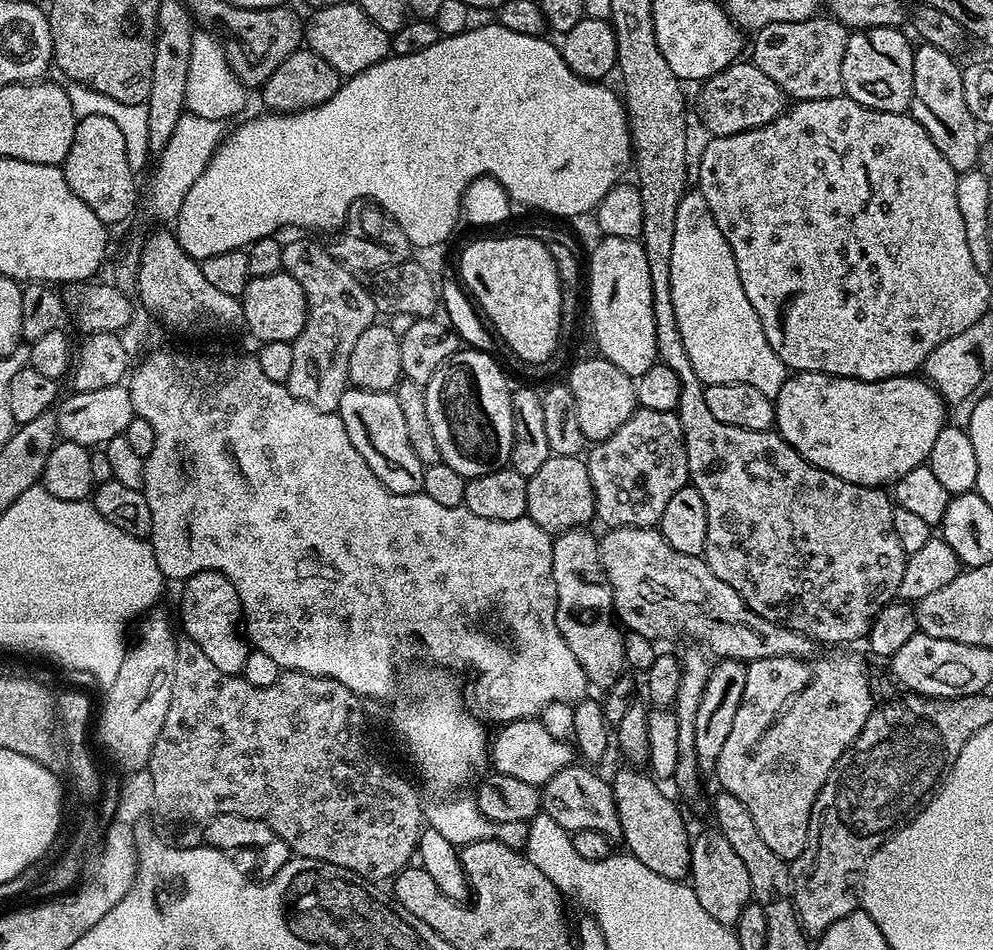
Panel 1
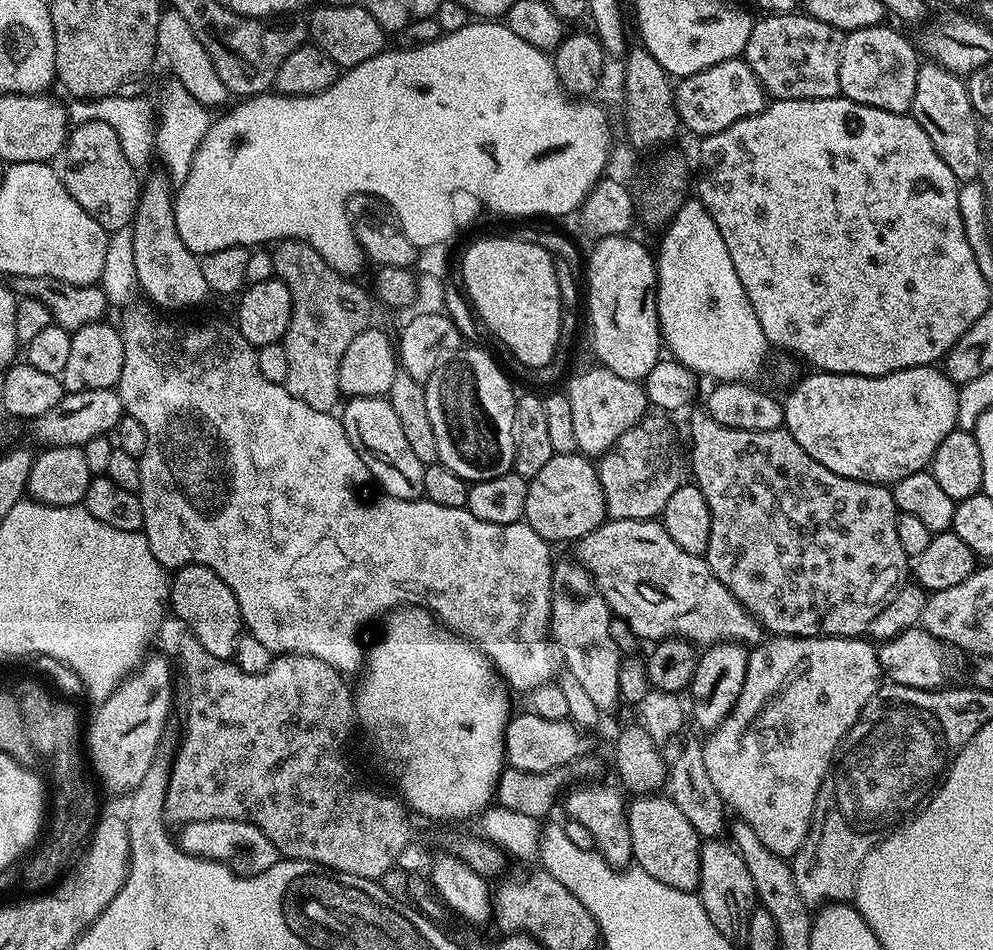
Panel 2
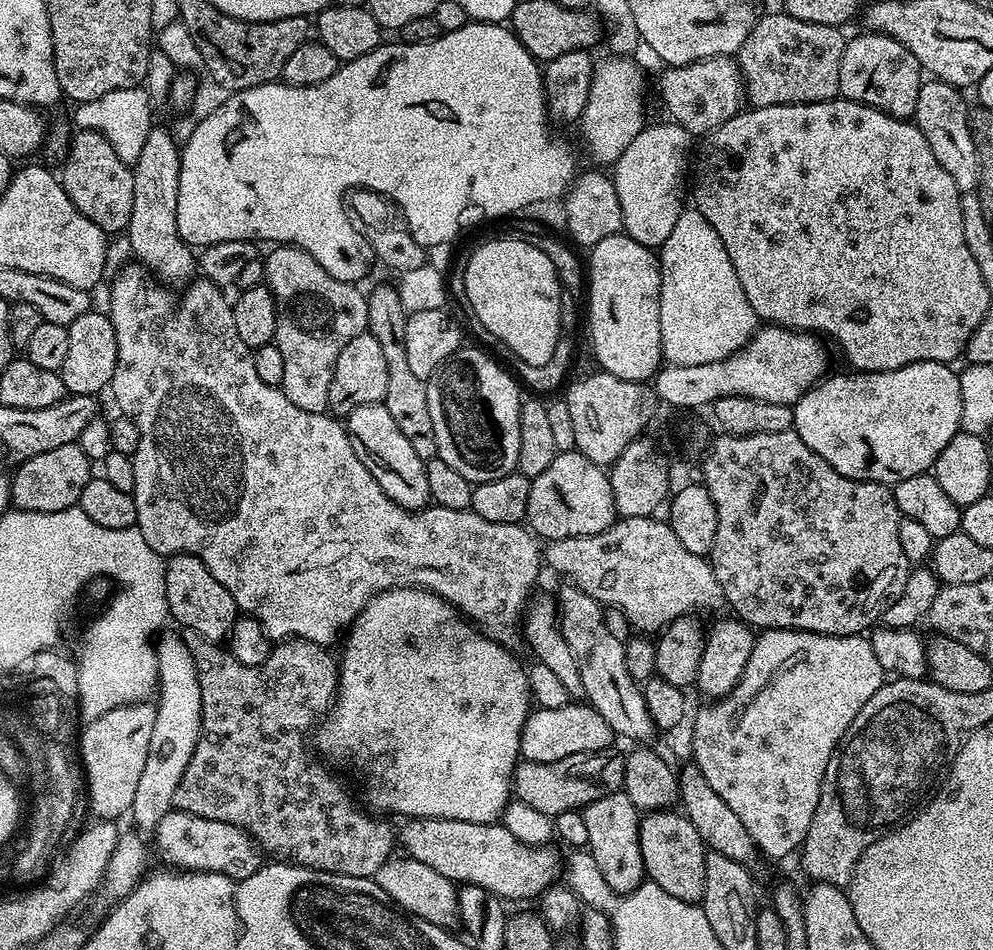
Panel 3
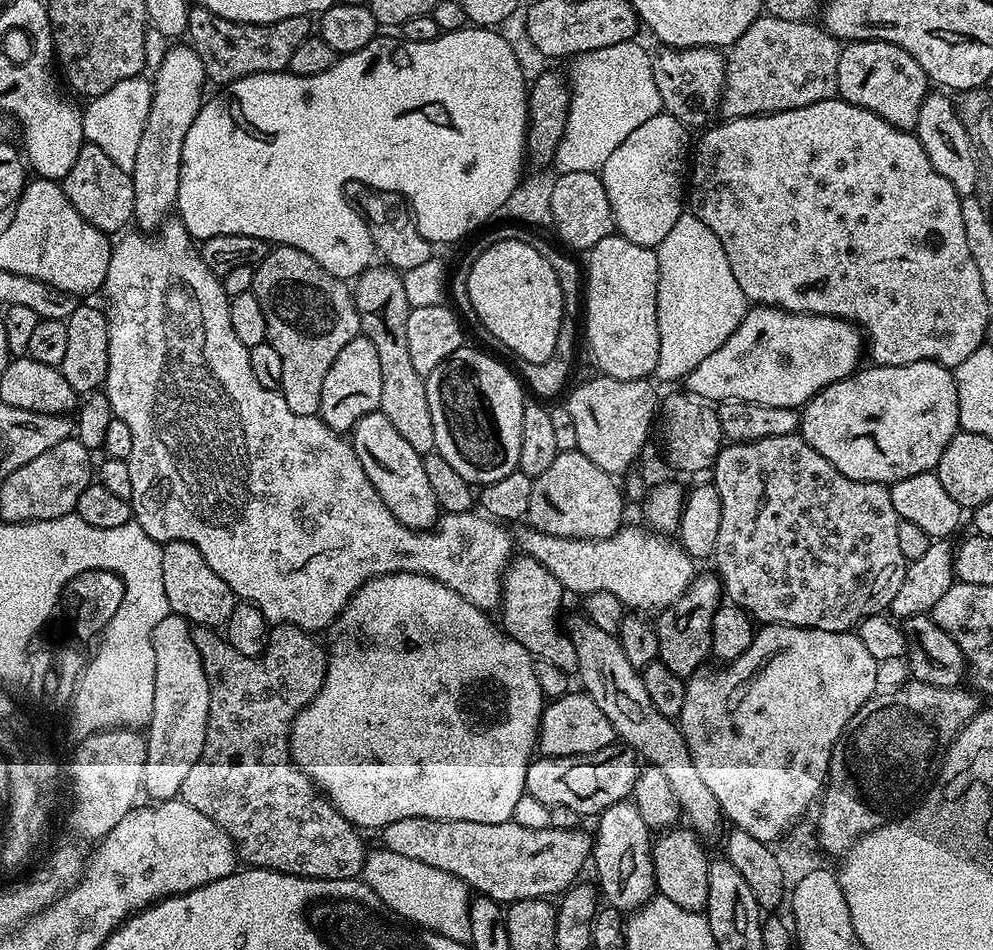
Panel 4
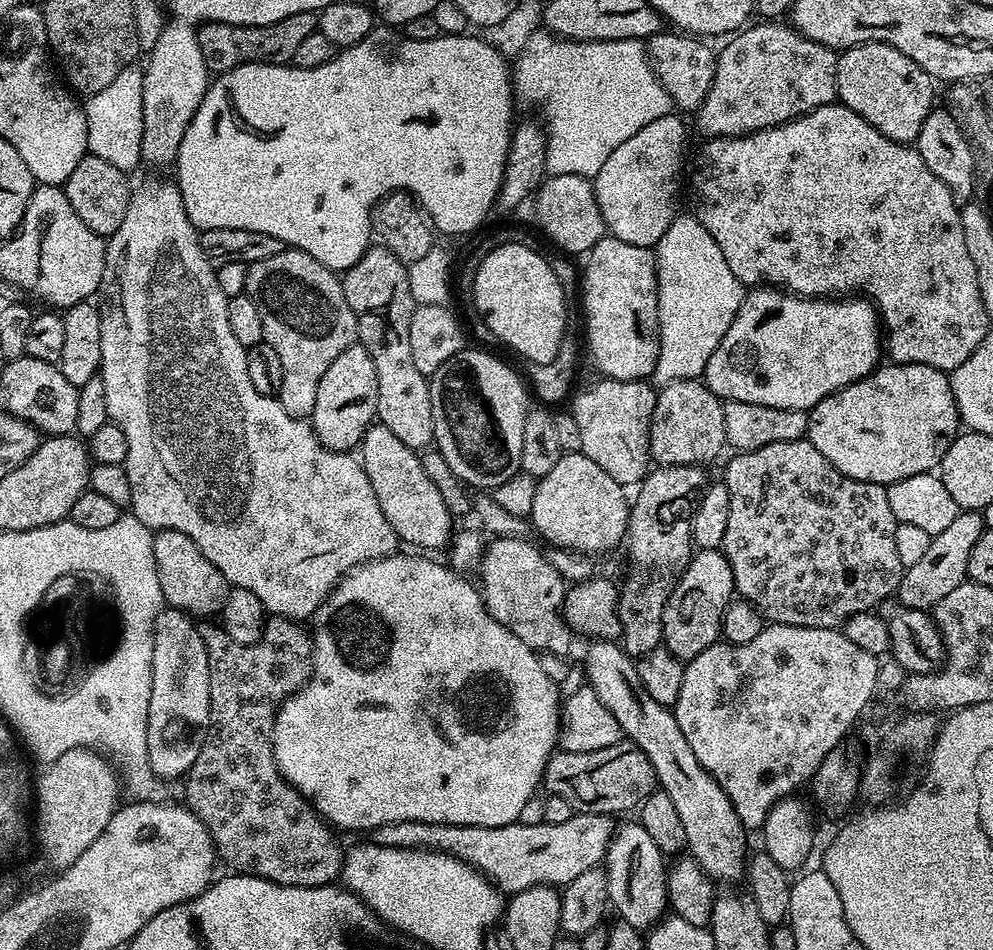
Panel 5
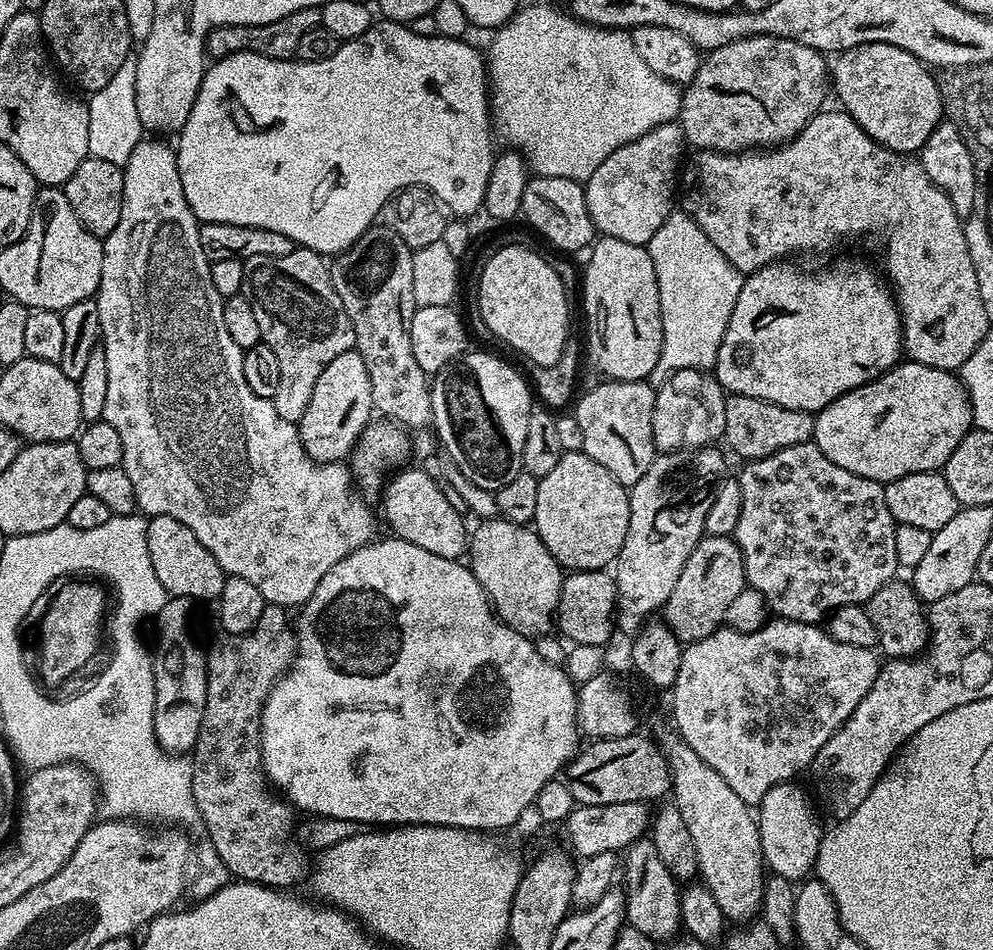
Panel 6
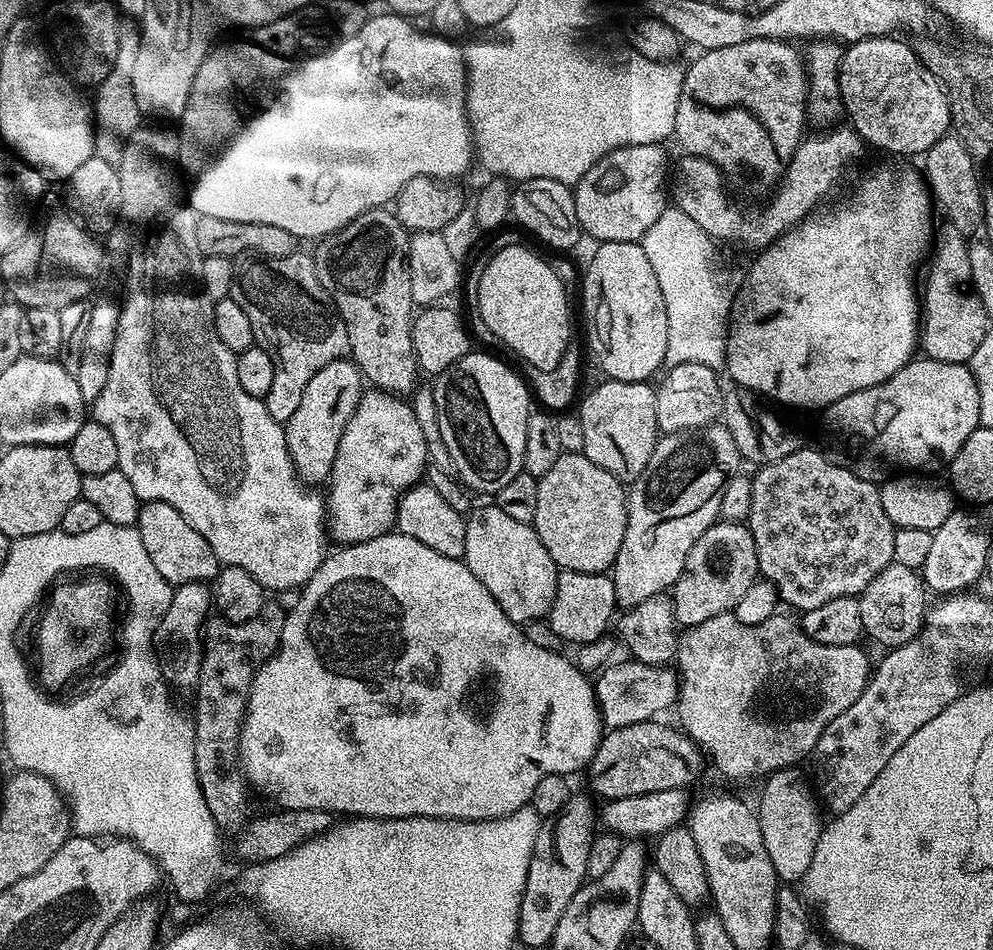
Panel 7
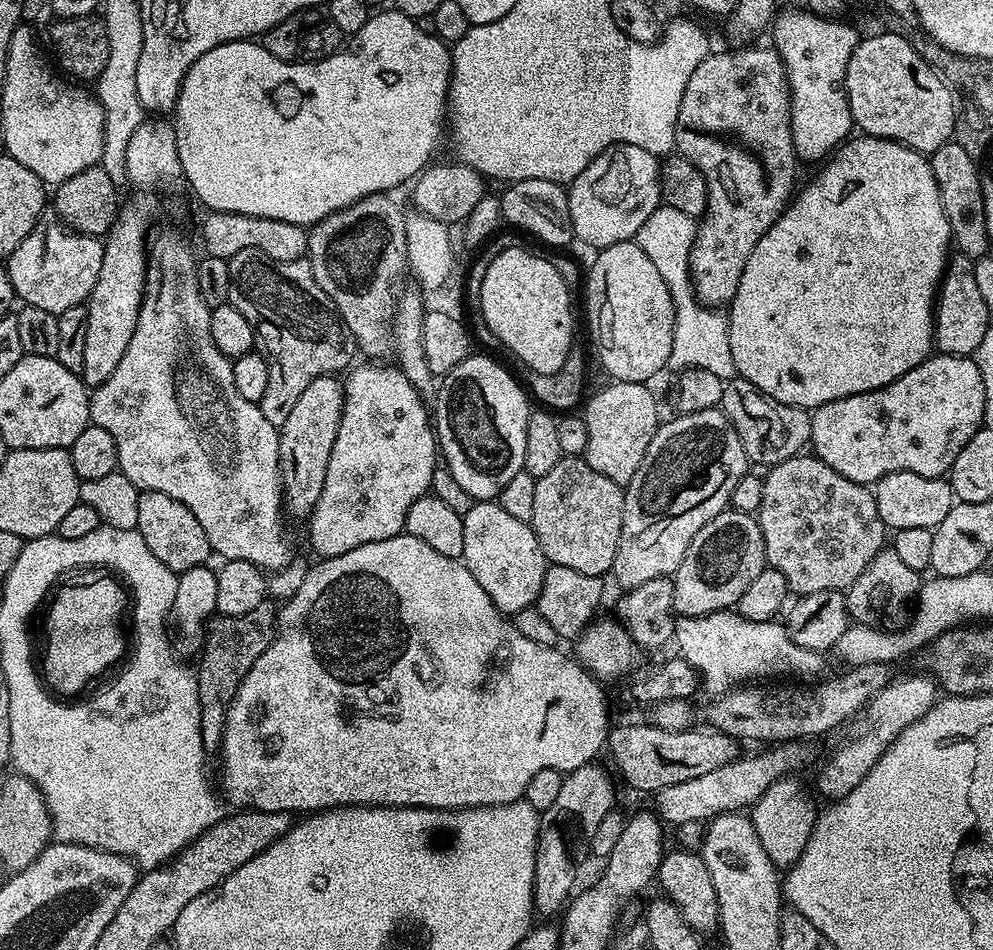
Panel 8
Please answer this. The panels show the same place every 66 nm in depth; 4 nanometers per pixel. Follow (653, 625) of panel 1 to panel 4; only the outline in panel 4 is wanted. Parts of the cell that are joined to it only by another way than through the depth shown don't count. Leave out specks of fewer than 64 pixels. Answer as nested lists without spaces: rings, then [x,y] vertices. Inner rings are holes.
[[[516,522],[511,525],[510,535],[513,545],[523,555],[534,558],[534,562],[546,566],[546,570],[550,570],[550,574],[554,574],[554,578],[558,578],[565,593],[580,592],[579,595],[585,597],[592,592],[605,592],[614,594],[624,603],[625,609],[635,610],[640,614],[659,613],[661,610],[669,608],[688,589],[692,577],[697,575],[697,565],[675,539],[659,532],[653,532],[644,526],[628,527],[622,526],[614,535],[601,540],[579,540],[578,538],[562,538],[554,534],[546,534],[527,522]]]

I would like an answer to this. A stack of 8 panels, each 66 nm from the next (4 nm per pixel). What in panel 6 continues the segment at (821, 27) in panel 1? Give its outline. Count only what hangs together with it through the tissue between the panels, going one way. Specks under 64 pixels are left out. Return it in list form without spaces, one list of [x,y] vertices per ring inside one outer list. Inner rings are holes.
[[[751,36],[711,49],[680,98],[678,123],[685,141],[693,149],[709,152],[771,150],[787,144],[825,107],[824,99],[830,96],[830,64],[824,60],[825,53],[802,46],[802,42],[773,36]]]

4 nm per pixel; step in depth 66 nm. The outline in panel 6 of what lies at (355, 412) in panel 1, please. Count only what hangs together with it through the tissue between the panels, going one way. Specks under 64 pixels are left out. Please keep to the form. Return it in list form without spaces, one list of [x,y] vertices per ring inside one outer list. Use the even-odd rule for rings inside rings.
[[[412,467],[397,471],[382,489],[384,516],[392,527],[391,535],[398,540],[414,542],[414,546],[430,554],[438,554],[438,558],[460,560],[463,552],[465,555],[470,548],[470,528],[464,525],[465,517],[446,502],[442,490],[434,486],[423,467]]]

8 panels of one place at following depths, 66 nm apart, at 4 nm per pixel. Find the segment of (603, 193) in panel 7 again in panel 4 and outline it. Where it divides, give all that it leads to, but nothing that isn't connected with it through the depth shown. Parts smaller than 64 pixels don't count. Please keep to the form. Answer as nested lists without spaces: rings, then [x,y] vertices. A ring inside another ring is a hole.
[[[661,110],[654,118],[642,122],[638,130],[630,133],[630,138],[606,158],[606,166],[600,169],[598,175],[606,186],[606,198],[610,198],[610,210],[614,214],[615,231],[625,236],[630,242],[638,242],[638,246],[657,249],[670,234],[674,222],[686,212],[686,169],[690,164],[689,129],[678,118]]]

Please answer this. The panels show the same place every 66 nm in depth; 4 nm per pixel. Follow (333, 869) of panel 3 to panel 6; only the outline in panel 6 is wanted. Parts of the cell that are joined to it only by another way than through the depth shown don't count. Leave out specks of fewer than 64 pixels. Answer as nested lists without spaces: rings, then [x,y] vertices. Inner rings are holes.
[[[265,603],[262,618],[258,618],[258,626],[254,626],[252,632],[224,632],[212,645],[207,645],[206,706],[196,746],[190,753],[194,802],[200,815],[199,823],[204,824],[208,831],[207,843],[218,850],[218,858],[222,858],[226,870],[237,881],[265,884],[268,888],[281,890],[295,889],[295,884],[302,883],[310,876],[308,860],[304,857],[305,849],[296,848],[294,824],[292,828],[294,809],[283,795],[270,790],[270,781],[264,775],[264,763],[260,761],[260,715],[264,703],[277,680],[292,667],[292,661],[296,659],[296,634],[293,621],[290,616],[288,620],[288,616],[289,613],[280,605]]]

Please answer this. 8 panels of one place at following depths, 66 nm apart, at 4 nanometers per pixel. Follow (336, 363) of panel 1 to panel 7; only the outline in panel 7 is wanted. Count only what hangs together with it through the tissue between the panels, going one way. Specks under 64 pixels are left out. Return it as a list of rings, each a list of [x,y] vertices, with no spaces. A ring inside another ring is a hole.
[[[304,250],[282,258],[241,259],[236,264],[234,299],[250,317],[256,344],[274,358],[274,386],[262,399],[270,418],[285,425],[298,410],[310,378],[322,366],[349,355],[346,322],[318,278],[315,259]]]

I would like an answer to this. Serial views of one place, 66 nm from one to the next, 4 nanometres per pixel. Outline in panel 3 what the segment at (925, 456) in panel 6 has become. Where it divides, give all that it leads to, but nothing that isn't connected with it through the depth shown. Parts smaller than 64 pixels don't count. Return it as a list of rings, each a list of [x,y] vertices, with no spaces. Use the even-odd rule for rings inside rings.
[[[923,360],[885,372],[848,370],[845,376],[828,374],[819,384],[796,401],[792,408],[792,428],[838,474],[851,480],[872,480],[876,484],[894,486],[906,478],[923,476],[936,467],[938,454],[946,450],[946,442],[961,431],[962,386],[957,369],[948,364]]]

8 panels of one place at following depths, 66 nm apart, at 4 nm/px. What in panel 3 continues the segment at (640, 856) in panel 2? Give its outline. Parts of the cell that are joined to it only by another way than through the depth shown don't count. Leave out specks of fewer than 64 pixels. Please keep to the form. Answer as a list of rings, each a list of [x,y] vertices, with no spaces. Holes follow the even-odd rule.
[[[676,810],[650,812],[641,815],[638,846],[642,846],[645,877],[662,886],[682,902],[700,904],[706,894],[706,858],[708,852],[704,839],[694,830],[688,817]]]

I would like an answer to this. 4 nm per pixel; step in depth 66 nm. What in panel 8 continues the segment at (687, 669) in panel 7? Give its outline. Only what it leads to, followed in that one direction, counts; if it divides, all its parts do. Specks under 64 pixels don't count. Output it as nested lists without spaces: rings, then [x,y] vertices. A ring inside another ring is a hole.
[[[729,610],[727,612],[711,612],[705,616],[676,616],[676,634],[674,644],[680,647],[679,655],[686,662],[690,662],[690,666],[695,668],[700,674],[700,682],[703,691],[709,692],[709,697],[719,698],[725,692],[733,691],[737,686],[743,685],[745,682],[764,682],[767,676],[812,676],[808,678],[816,678],[821,675],[820,671],[824,668],[825,657],[821,653],[814,650],[806,650],[806,646],[798,646],[798,642],[794,642],[794,638],[789,634],[787,627],[783,623],[776,620],[767,620],[766,622],[750,622],[750,618],[740,615],[739,611]]]

